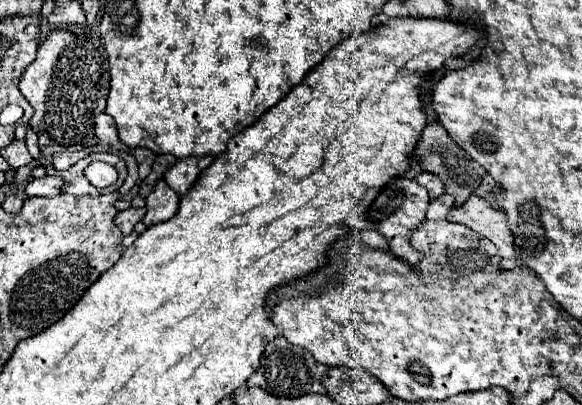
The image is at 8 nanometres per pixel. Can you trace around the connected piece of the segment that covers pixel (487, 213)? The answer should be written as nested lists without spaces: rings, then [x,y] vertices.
[[[471,196],[463,206],[453,208],[447,214],[447,222],[463,224],[473,232],[481,234],[483,238],[491,240],[499,250],[502,270],[512,270],[517,267],[514,238],[509,232],[505,214],[501,210],[495,210],[487,200]]]

